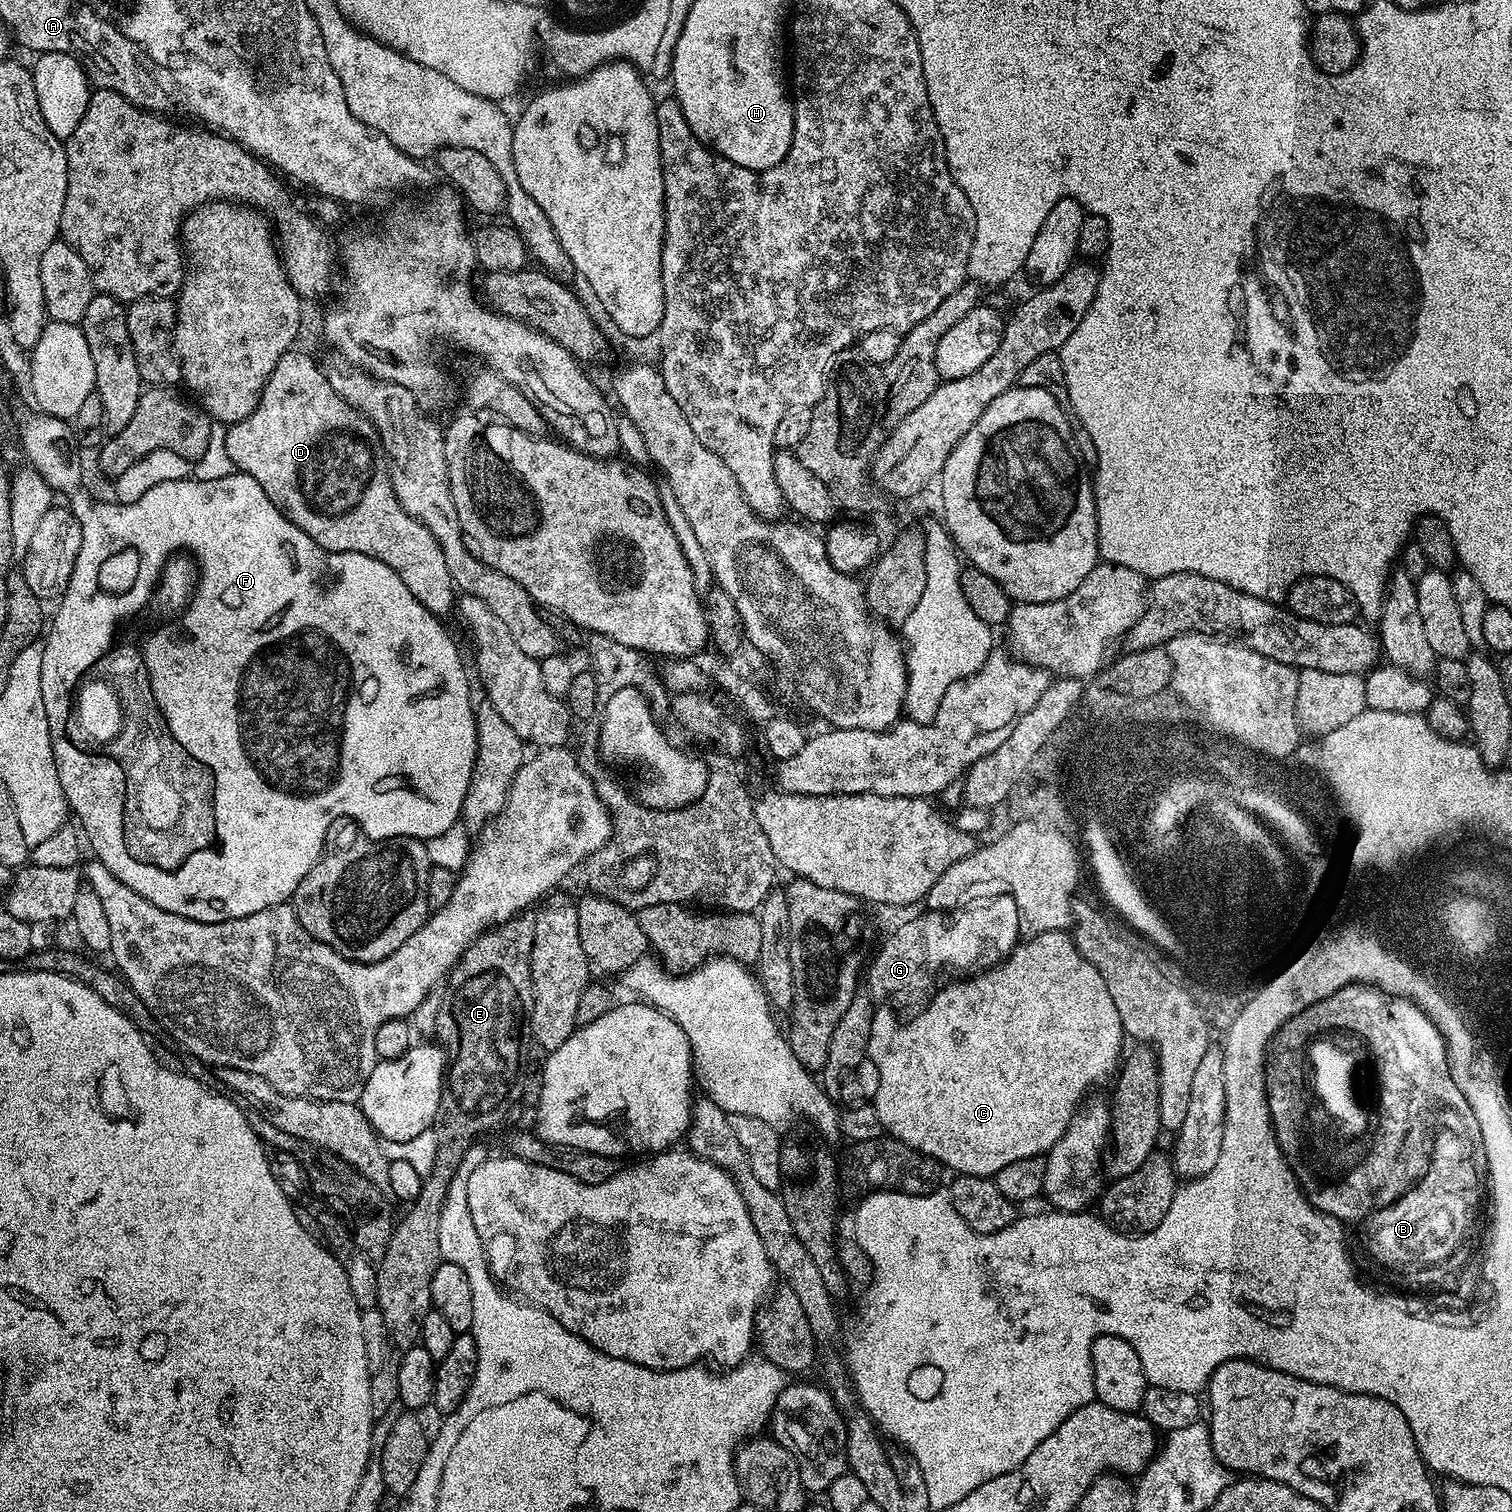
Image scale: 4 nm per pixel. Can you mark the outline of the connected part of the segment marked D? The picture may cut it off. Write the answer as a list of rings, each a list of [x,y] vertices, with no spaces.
[[[293,350],[282,354],[282,358],[278,358],[278,366],[274,366],[260,395],[259,406],[249,416],[242,418],[242,422],[227,425],[225,442],[226,451],[234,468],[244,472],[250,478],[254,478],[254,482],[258,482],[258,486],[262,486],[262,490],[266,490],[266,494],[275,502],[277,508],[294,522],[294,526],[298,526],[306,534],[310,534],[310,538],[314,538],[314,542],[318,542],[318,546],[322,546],[325,552],[357,552],[366,554],[373,561],[386,562],[386,566],[390,566],[390,570],[394,570],[394,574],[398,574],[398,578],[402,578],[406,590],[410,590],[410,594],[414,594],[414,598],[418,598],[418,602],[422,602],[422,606],[426,606],[426,610],[430,610],[435,616],[441,618],[447,617],[447,612],[453,611],[458,599],[458,592],[450,578],[450,570],[446,567],[446,557],[442,555],[442,546],[438,546],[434,534],[430,534],[430,530],[426,530],[426,526],[421,520],[415,520],[413,516],[406,514],[406,510],[402,510],[402,506],[394,494],[392,478],[388,474],[388,461],[384,448],[380,444],[380,435],[377,434],[376,428],[370,420],[337,394],[334,386],[330,386],[325,369],[320,369],[306,353]]]

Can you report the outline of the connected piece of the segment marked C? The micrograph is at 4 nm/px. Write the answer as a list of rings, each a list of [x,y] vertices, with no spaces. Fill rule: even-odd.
[[[1067,931],[1042,932],[1028,939],[1032,940],[1018,943],[1007,959],[973,975],[973,980],[948,984],[941,992],[939,989],[928,1001],[927,1008],[913,1015],[909,1024],[896,1020],[900,1019],[897,1013],[887,1006],[877,1007],[872,1013],[867,1059],[876,1067],[874,1107],[885,1133],[891,1139],[901,1140],[906,1146],[934,1158],[945,1169],[953,1168],[951,1171],[961,1176],[992,1178],[998,1170],[1002,1170],[1002,1166],[1010,1166],[1010,1162],[1018,1162],[1018,1158],[1044,1156],[1052,1149],[1054,1142],[1058,1142],[1058,1138],[1066,1134],[1078,1105],[1089,1095],[1088,1087],[1106,1079],[1108,1075],[1111,1077],[1122,1060],[1120,1043],[1125,1043],[1126,1040],[1124,1027],[1118,1018],[1118,1010],[1114,1007],[1114,998],[1110,998],[1106,982],[1102,982],[1102,974],[1098,974],[1098,970],[1094,970],[1094,966],[1090,966],[1090,962],[1082,958]]]

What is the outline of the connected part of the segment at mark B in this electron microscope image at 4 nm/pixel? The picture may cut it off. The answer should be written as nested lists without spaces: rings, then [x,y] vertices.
[[[1440,1131],[1431,1145],[1427,1170],[1408,1189],[1408,1198],[1412,1200],[1403,1200],[1400,1196],[1371,1217],[1368,1252],[1388,1268],[1404,1268],[1407,1264],[1440,1266],[1464,1244],[1460,1232],[1464,1232],[1464,1224],[1468,1224],[1468,1216],[1472,1216],[1472,1204],[1476,1204],[1476,1198],[1481,1194],[1476,1177],[1472,1176],[1470,1150],[1463,1147],[1461,1139],[1456,1140],[1456,1136],[1450,1139]]]

